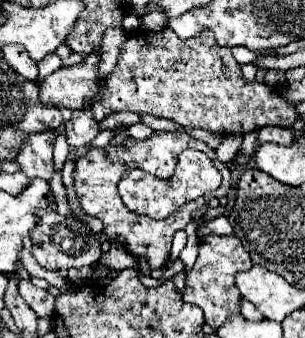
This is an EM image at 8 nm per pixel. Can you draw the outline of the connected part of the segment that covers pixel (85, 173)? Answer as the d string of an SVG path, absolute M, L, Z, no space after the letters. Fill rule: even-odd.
M154 131L144 141L138 141L138 139L130 137L118 147L114 147L114 145L100 147L100 149L94 147L94 149L90 149L86 155L82 155L76 161L76 167L74 167L74 173L72 173L74 193L78 197L80 209L86 215L102 221L104 233L106 233L110 243L122 247L126 253L130 253L136 259L146 259L150 269L160 269L166 263L166 259L170 255L170 245L172 245L174 233L184 229L190 223L190 215L205 204L205 199L200 197L198 200L190 201L179 207L168 219L156 221L156 219L150 219L150 217L144 217L144 215L136 215L136 213L126 209L126 205L122 203L122 199L118 195L118 181L122 179L124 171L132 171L132 169L150 171L152 175L156 175L160 179L168 179L168 177L174 175L174 169L176 169L176 163L178 163L178 155L184 149L188 149L188 147L206 153L214 161L216 169L222 173L222 185L218 187L214 197L218 197L218 199L224 197L228 193L228 189L230 189L230 169L228 169L228 165L220 163L216 159L214 151L210 147L206 147L202 141L196 141L188 133L178 133L178 131ZM118 237L122 237L124 243Z

